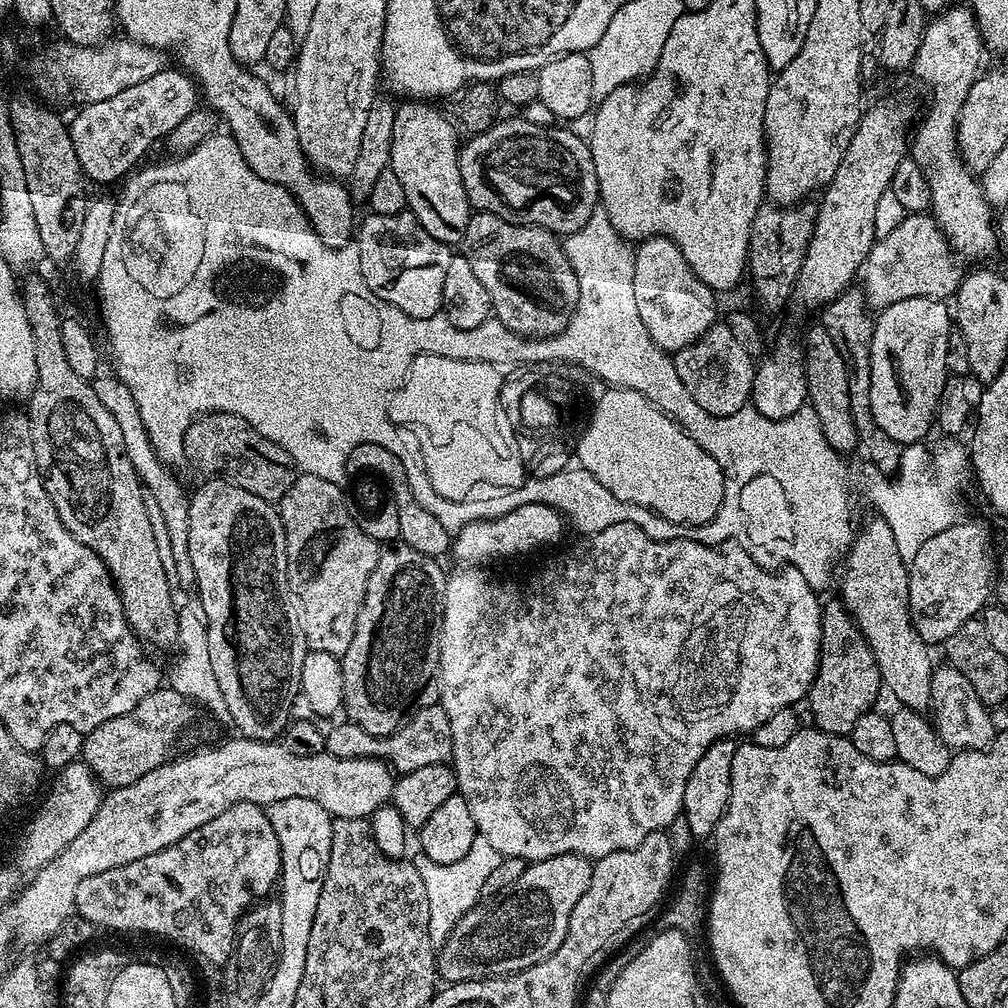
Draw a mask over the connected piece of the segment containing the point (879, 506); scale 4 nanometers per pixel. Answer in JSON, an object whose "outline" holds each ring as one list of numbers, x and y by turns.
{"outline":[[944,442,937,448,927,448,927,443,909,444,900,453,900,465,897,466,891,479,880,478,880,481,872,488,872,504,875,511,884,517,884,521,894,530,894,542,898,542,898,554,905,562,912,560,914,554,918,554,919,548,934,534,942,534,956,521,961,519,964,506,961,499,968,488,968,480,973,479,974,473,970,467,970,452,960,442]]}

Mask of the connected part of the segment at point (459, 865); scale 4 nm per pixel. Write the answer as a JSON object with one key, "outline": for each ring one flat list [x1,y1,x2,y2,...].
{"outline":[[477,834,470,850,458,862,439,864,432,862,422,854,415,857,414,863,418,874,422,874,422,886,426,886,426,898,430,901,430,938,433,945,446,942,450,930,458,926,458,918,479,904,482,899,482,886,486,886,486,878,496,869,502,859,498,850,486,837]]}

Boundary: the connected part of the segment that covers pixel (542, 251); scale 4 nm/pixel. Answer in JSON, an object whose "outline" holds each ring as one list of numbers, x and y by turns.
{"outline":[[473,211,462,241,462,255,466,258,466,262,470,262,470,267,473,268,474,275,482,282,482,286,486,286,486,290,492,299,492,310,495,319,500,320,511,332,517,332,529,338,547,338,564,331,564,327,570,322,570,318,574,314,576,303,578,302,578,280,564,253,561,237,557,236,556,233,545,228,539,228,533,224,515,224,506,218,498,218,498,214,494,214,493,212]]}

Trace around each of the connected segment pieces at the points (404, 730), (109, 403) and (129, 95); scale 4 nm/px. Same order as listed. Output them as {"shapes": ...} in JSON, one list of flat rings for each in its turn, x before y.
{"shapes":[[[439,702,419,708,417,712,405,719,397,732,393,732,390,736,371,736,366,734,366,730,362,730,362,726,351,722,343,723,334,725,330,730,327,729,324,737,324,751,338,758,366,758,370,756,391,762,393,765,400,764,399,771,401,773,419,770,421,766,446,764,452,759,450,718,446,718,446,710]],[[114,374,97,375,96,379,91,381,94,394,98,394,98,402,102,402,102,406,106,406,106,410,110,410,110,414,114,414,114,422,118,422,118,426,122,426,122,438,126,442,126,450,130,462,134,466,135,472,138,474,141,484,145,487,145,491,149,499,158,504,157,513,159,517,178,518,178,520,189,520,189,502,191,497,189,493,184,492,173,472,159,454,154,450,154,446,148,437,146,426,142,426,142,414,138,414,138,402,134,402,134,394,130,394,130,386,126,386]],[[166,66,151,78,114,94,114,98,83,105,68,124,81,172,91,183,123,181,141,163,139,160,151,150,155,140,163,141,182,118,196,111,196,96,198,100,196,81,187,72]]]}

